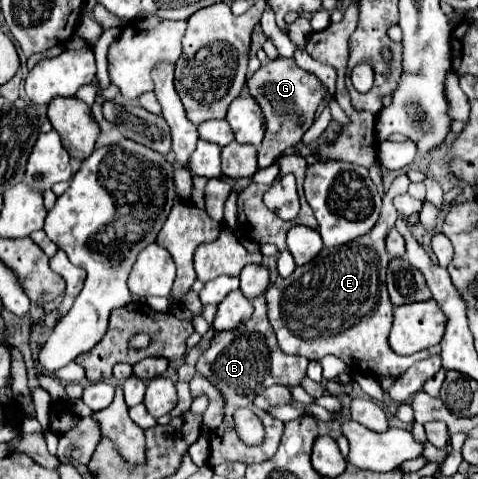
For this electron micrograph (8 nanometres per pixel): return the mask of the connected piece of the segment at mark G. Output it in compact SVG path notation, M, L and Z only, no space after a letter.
M282 58L268 60L264 66L260 66L248 80L246 80L248 94L258 102L262 108L264 120L266 120L266 136L258 148L258 166L266 168L282 156L288 148L296 146L302 140L302 134L314 124L316 108L326 96L324 84L310 72L302 70L294 58Z

